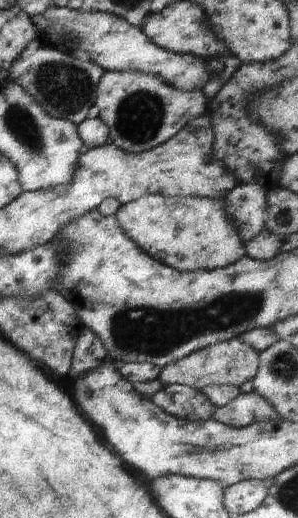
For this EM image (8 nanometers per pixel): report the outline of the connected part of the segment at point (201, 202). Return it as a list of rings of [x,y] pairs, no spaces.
[[[142,195],[122,203],[113,217],[140,250],[148,256],[164,252],[161,261],[177,272],[219,269],[245,255],[244,242],[225,215],[222,199]]]

